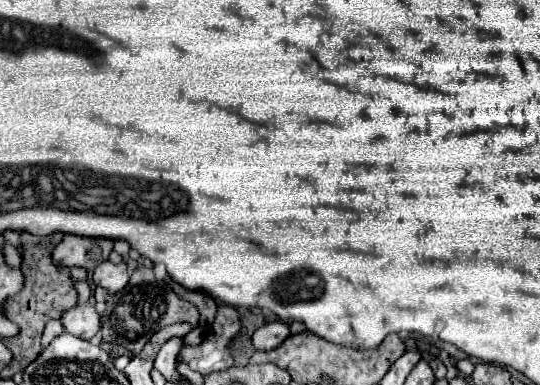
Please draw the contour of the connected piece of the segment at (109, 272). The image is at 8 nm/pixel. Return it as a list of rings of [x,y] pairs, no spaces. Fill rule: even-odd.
[[[105,261],[93,271],[93,285],[107,289],[111,295],[121,291],[127,283],[129,283],[129,271],[125,263],[113,265],[111,261]]]

